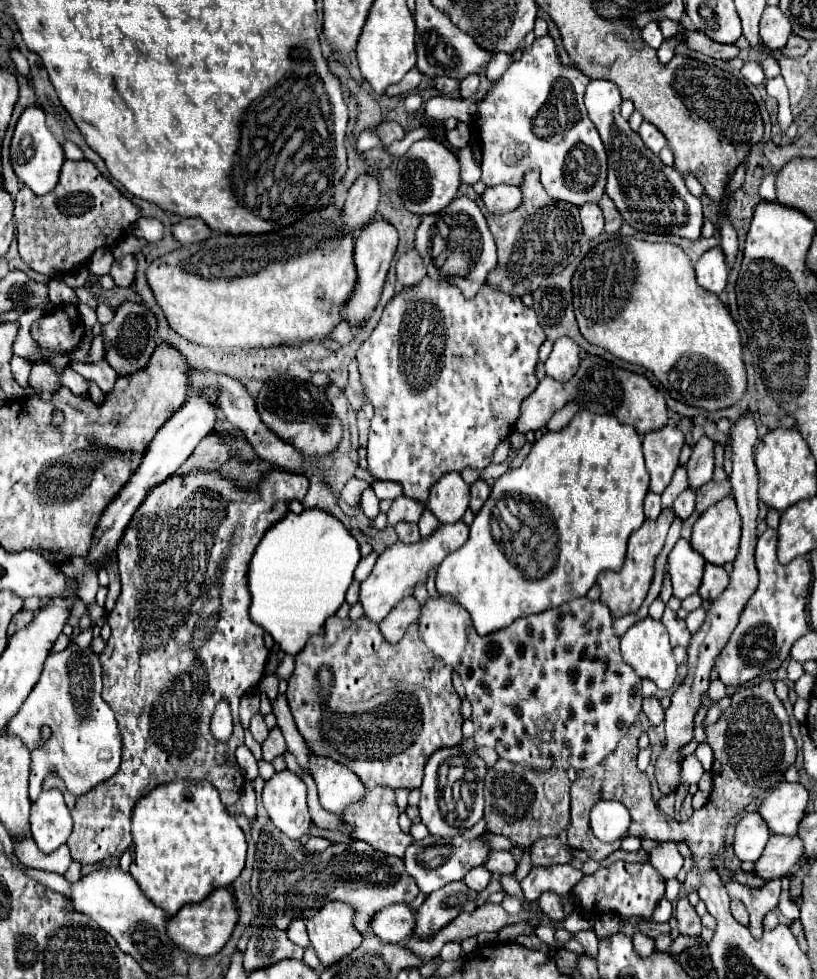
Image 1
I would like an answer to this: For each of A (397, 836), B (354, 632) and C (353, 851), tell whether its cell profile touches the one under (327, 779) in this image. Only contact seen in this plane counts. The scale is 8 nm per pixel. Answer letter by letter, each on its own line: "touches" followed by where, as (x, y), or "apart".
A: touches (355, 804)
B: touches (343, 765)
C: apart

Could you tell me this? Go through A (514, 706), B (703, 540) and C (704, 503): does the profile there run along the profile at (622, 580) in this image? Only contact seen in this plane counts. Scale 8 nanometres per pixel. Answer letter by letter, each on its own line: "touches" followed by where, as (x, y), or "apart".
A: touches (607, 607)
B: apart
C: apart

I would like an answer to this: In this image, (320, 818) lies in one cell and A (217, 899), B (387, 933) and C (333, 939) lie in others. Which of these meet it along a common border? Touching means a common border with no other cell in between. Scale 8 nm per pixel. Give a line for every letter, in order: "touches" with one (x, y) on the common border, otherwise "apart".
A: apart
B: apart
C: apart

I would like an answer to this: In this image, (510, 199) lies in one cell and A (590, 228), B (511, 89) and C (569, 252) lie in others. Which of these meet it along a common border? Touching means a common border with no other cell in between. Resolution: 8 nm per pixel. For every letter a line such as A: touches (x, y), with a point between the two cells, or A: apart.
A: apart
B: touches (503, 184)
C: touches (514, 209)

